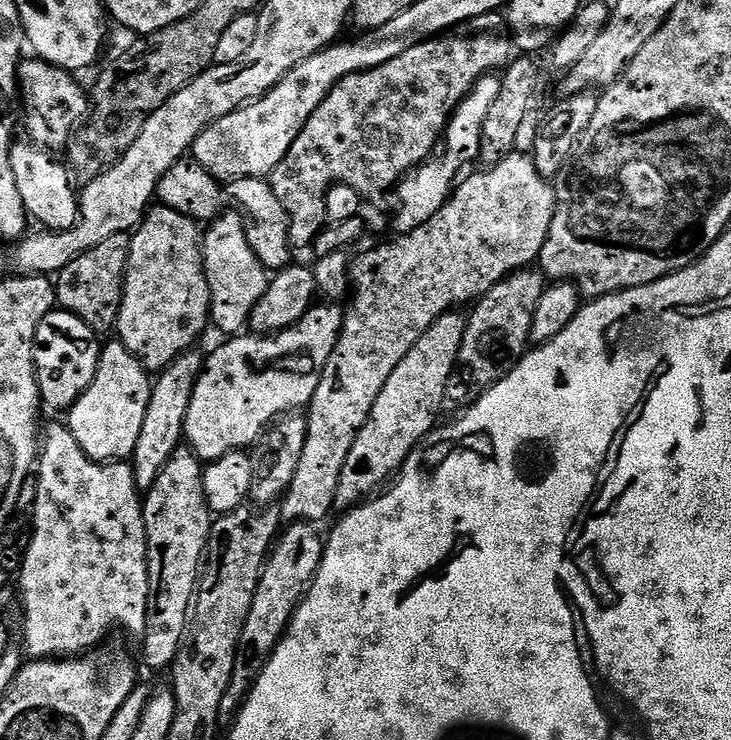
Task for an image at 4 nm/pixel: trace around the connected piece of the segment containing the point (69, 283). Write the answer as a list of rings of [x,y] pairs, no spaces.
[[[129,233],[114,234],[114,238],[106,238],[98,246],[86,250],[80,256],[70,262],[58,273],[54,280],[56,290],[57,305],[65,312],[73,312],[82,322],[86,322],[92,327],[93,332],[103,334],[103,332],[112,332],[116,327],[116,319],[120,316],[120,304],[124,300],[124,271],[128,269],[128,251],[132,246]]]

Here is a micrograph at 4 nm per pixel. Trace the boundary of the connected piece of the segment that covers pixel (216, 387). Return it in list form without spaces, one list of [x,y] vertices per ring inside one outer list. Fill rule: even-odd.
[[[324,302],[320,305],[322,305],[321,308],[318,308],[318,306],[310,307],[308,312],[305,313],[296,324],[290,325],[289,328],[273,332],[271,335],[233,335],[231,338],[225,339],[228,341],[226,341],[225,344],[213,354],[213,356],[209,355],[207,359],[205,359],[204,370],[196,380],[196,385],[193,388],[193,394],[189,400],[188,409],[186,410],[183,434],[183,439],[186,441],[187,447],[192,449],[192,453],[194,453],[201,462],[211,462],[218,458],[222,458],[231,452],[251,449],[252,445],[255,444],[256,440],[260,437],[260,433],[263,432],[273,420],[283,416],[286,412],[303,409],[308,401],[312,399],[314,390],[320,381],[320,375],[324,373],[324,367],[332,353],[332,347],[336,345],[336,338],[340,334],[340,327],[344,324],[344,312],[341,311],[341,309],[336,309],[338,307],[335,303]]]

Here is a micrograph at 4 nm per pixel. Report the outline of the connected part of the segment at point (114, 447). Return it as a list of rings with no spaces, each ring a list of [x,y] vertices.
[[[119,342],[105,343],[100,349],[100,361],[94,374],[94,382],[80,395],[78,402],[66,413],[66,426],[78,446],[91,460],[101,462],[124,462],[131,457],[134,446],[138,442],[138,434],[142,434],[142,421],[146,419],[146,406],[150,402],[153,381],[149,373],[132,357],[130,350]]]

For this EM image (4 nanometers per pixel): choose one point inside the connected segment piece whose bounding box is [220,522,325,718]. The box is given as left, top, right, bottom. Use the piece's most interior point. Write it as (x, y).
(294, 557)

